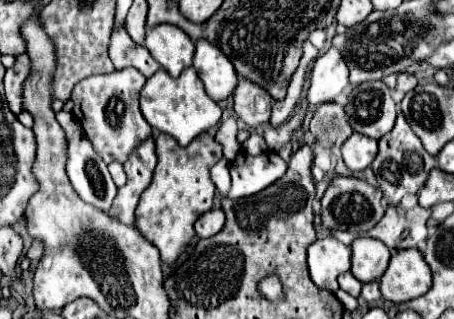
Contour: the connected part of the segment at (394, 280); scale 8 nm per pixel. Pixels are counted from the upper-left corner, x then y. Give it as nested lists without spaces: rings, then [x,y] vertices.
[[[403,249],[391,257],[381,281],[381,295],[391,303],[411,301],[431,287],[431,269],[419,249]]]

